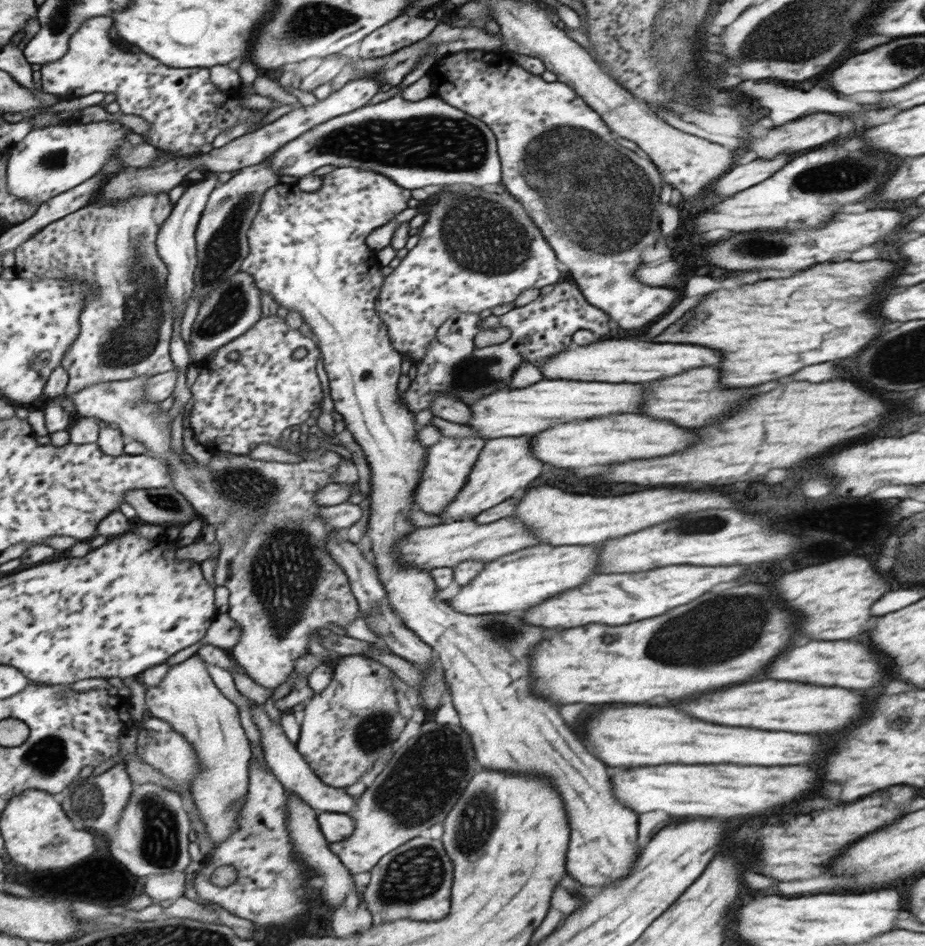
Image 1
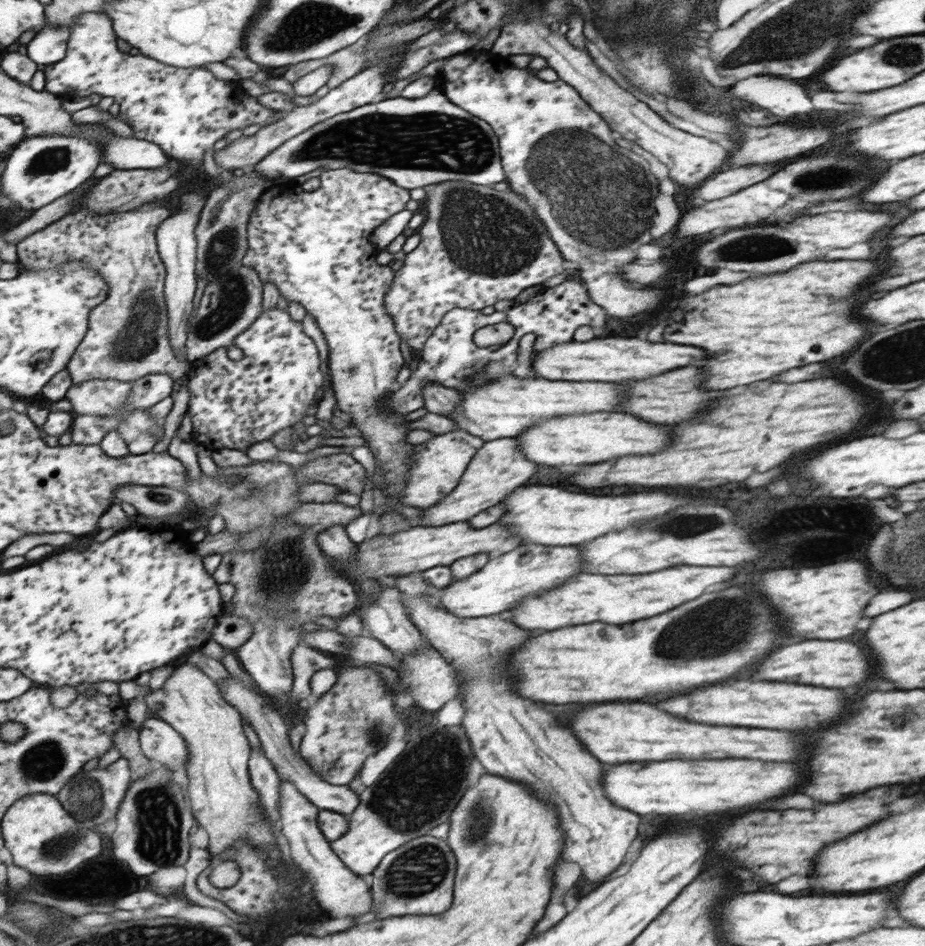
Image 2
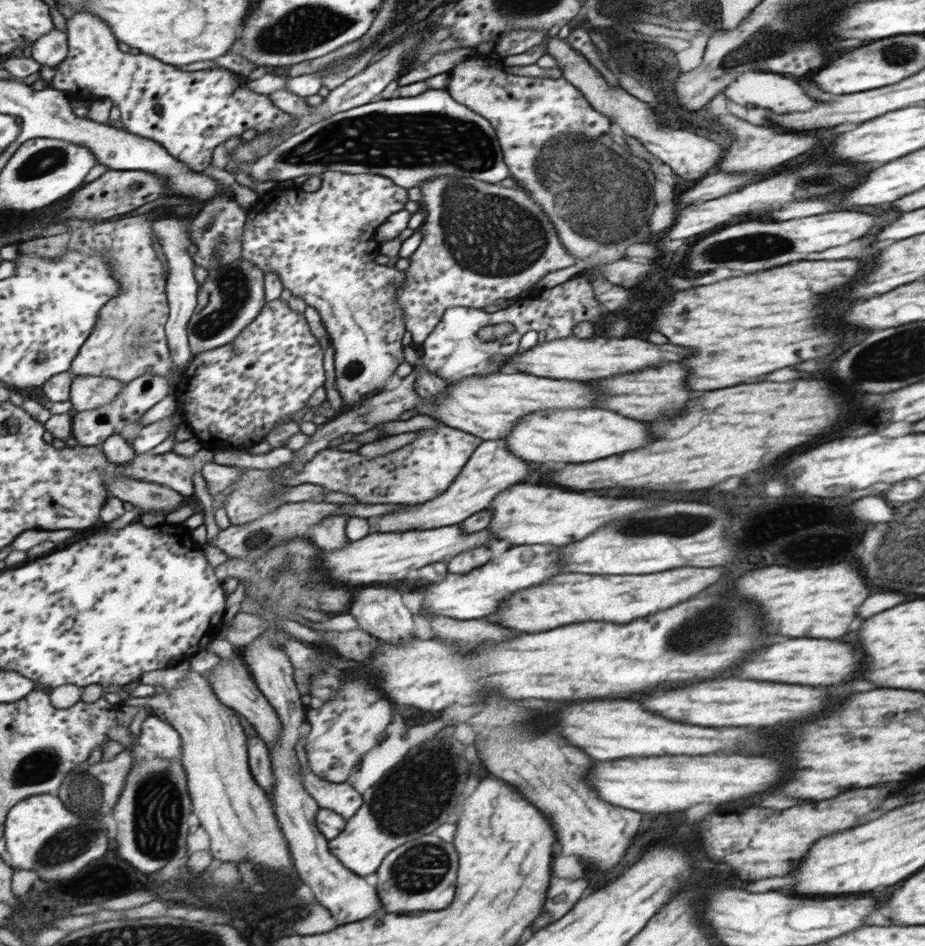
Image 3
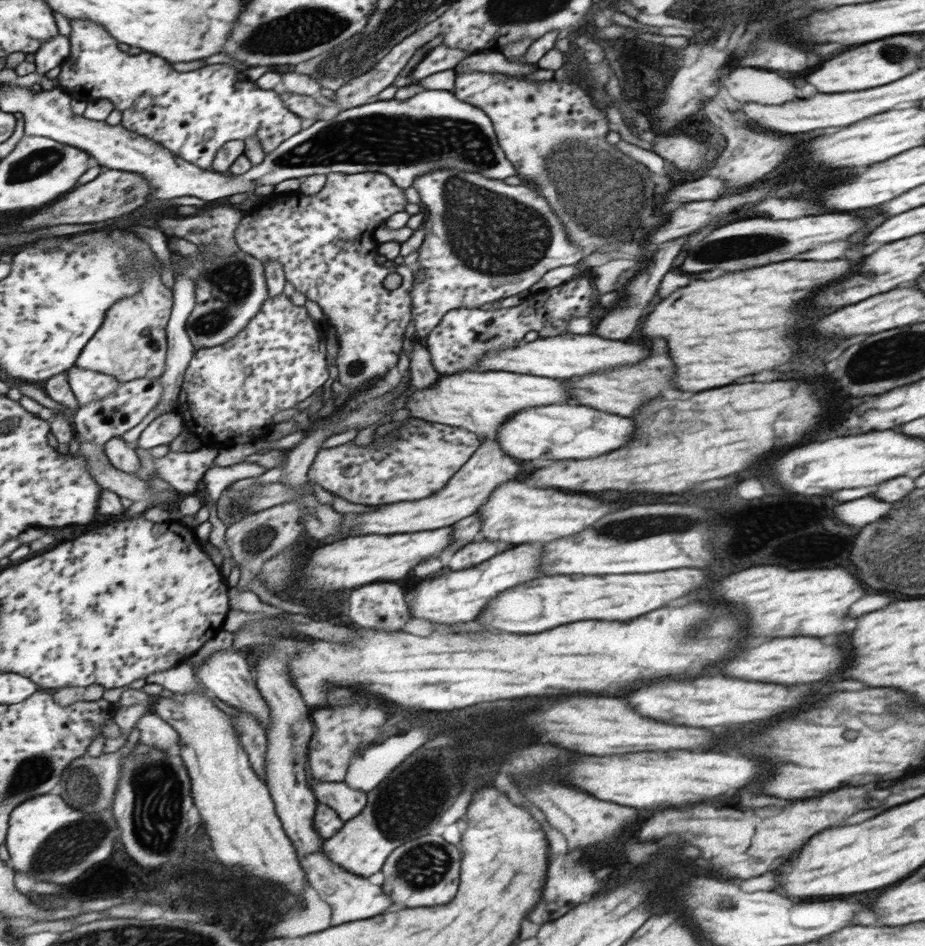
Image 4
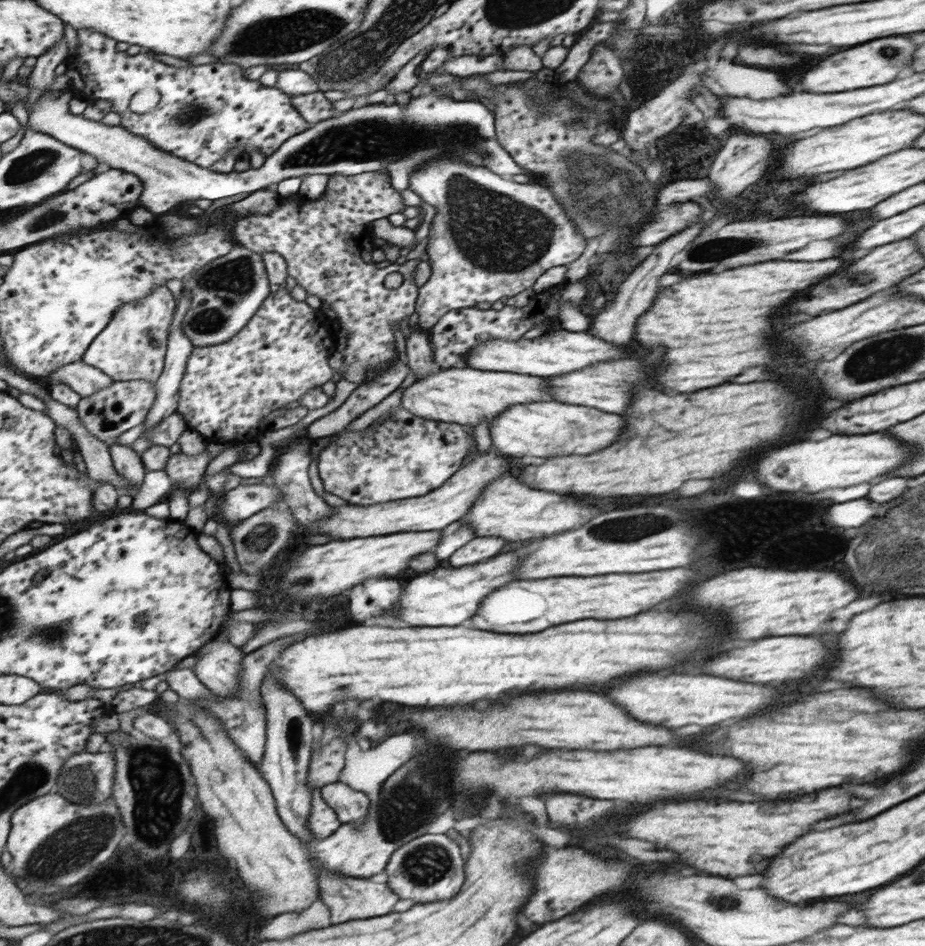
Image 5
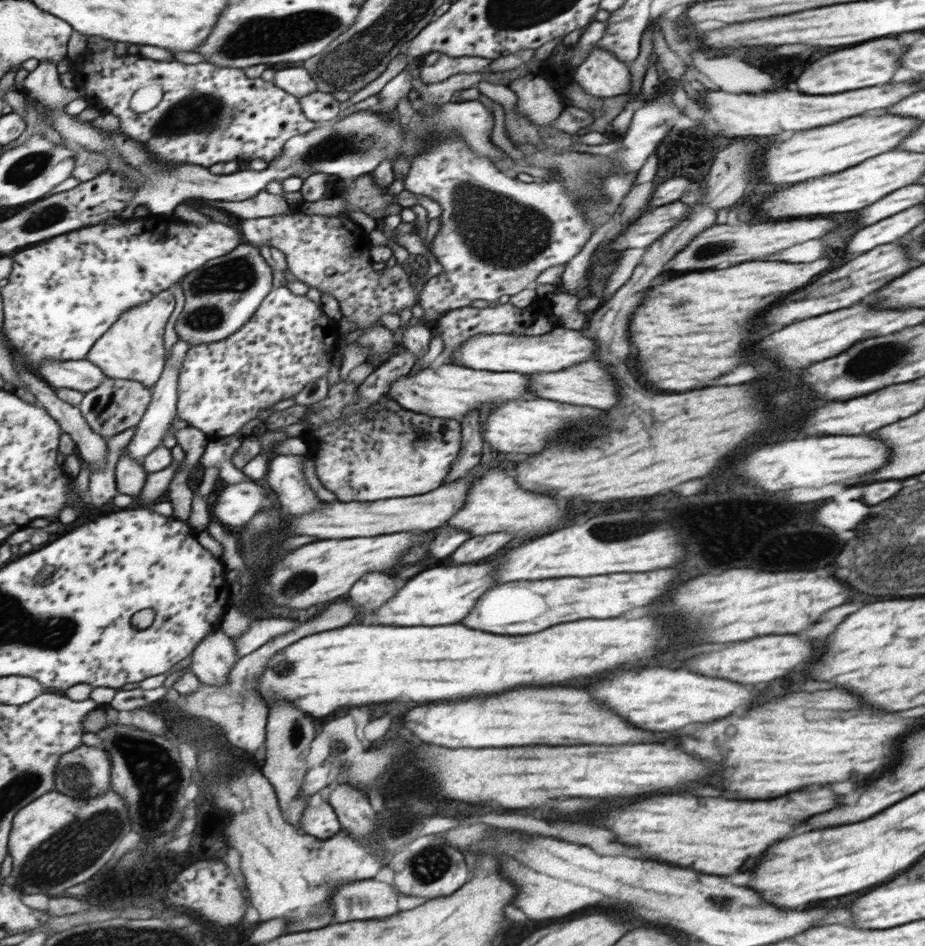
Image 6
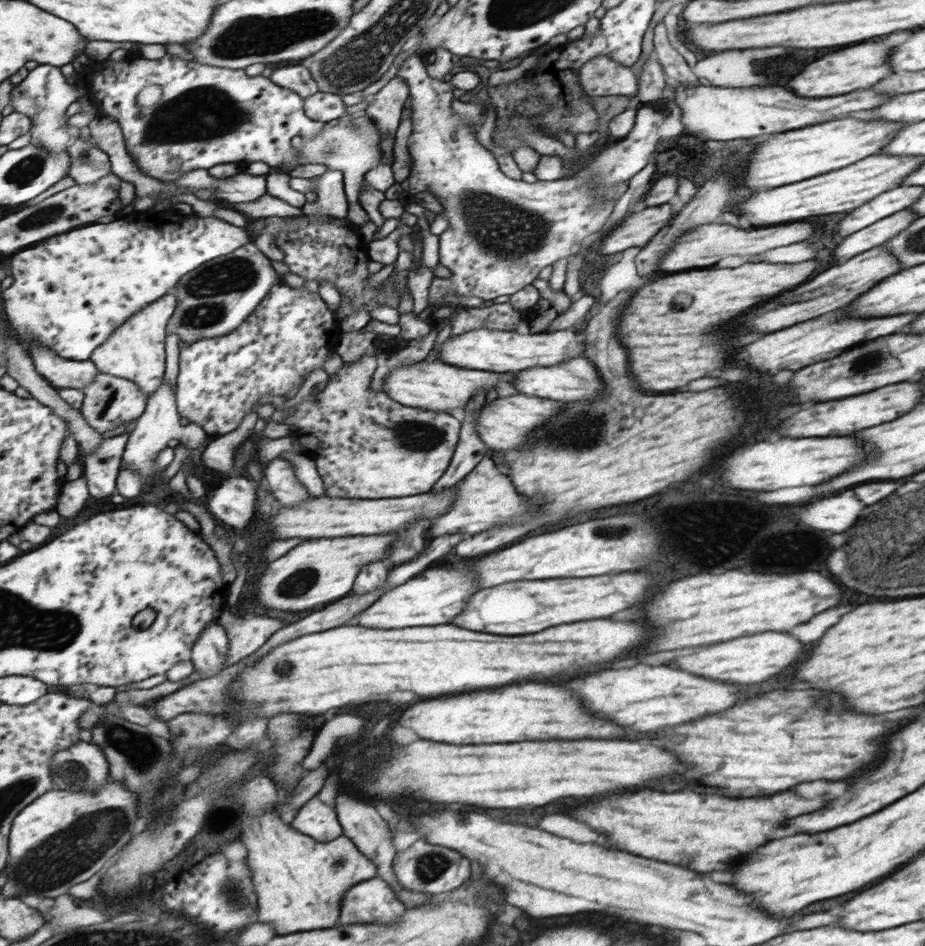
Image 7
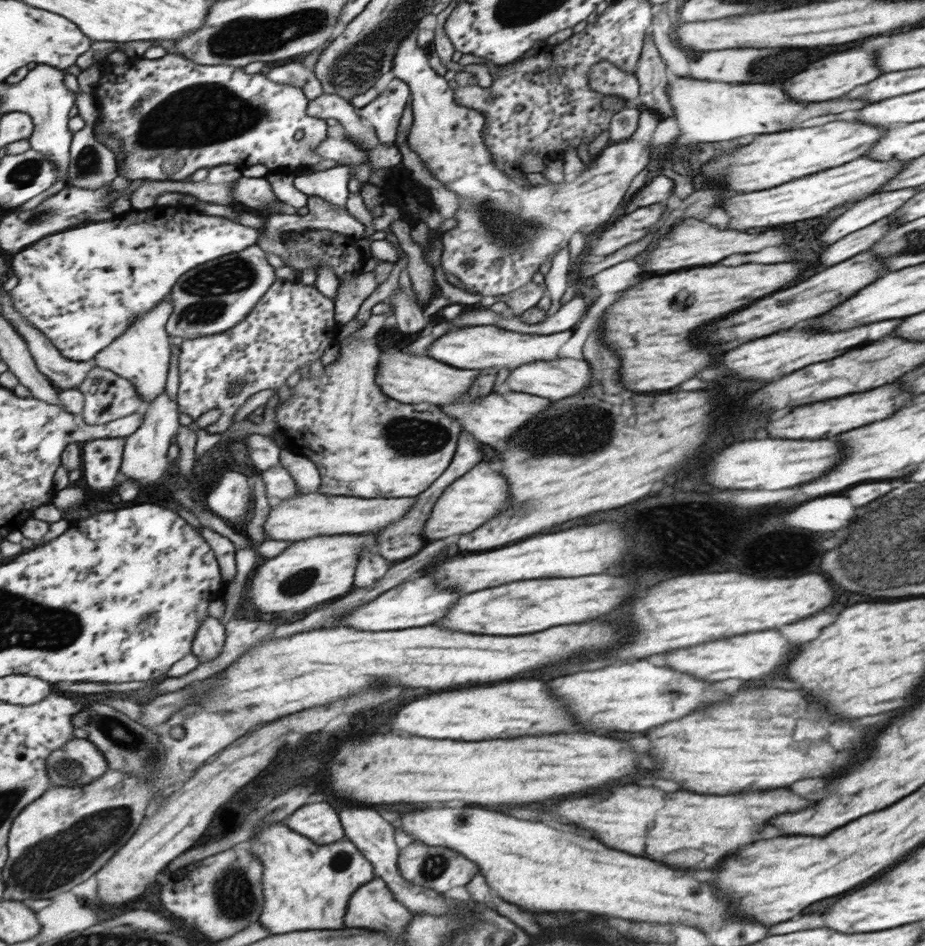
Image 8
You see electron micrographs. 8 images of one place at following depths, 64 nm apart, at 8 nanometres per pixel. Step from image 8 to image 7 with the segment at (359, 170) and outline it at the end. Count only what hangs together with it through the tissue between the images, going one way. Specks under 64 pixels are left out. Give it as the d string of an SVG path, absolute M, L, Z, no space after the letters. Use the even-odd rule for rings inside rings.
M328 170L326 173L324 173L322 176L316 176L315 178L292 178L292 182L290 182L290 186L294 190L299 190L300 192L312 192L316 191L319 194L319 201L315 204L314 202L303 202L300 205L302 206L302 209L304 210L304 215L314 215L316 212L318 212L321 215L331 215L332 217L337 218L345 218L346 219L346 213L348 210L348 201L346 200L346 177L343 170Z

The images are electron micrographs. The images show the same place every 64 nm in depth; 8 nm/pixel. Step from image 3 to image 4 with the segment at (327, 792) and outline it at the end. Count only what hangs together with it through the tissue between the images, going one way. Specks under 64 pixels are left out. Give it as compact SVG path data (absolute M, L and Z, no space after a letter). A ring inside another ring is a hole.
M315 778L313 787L318 800L337 810L345 821L354 818L366 804L366 794L350 788L346 781L321 781Z

